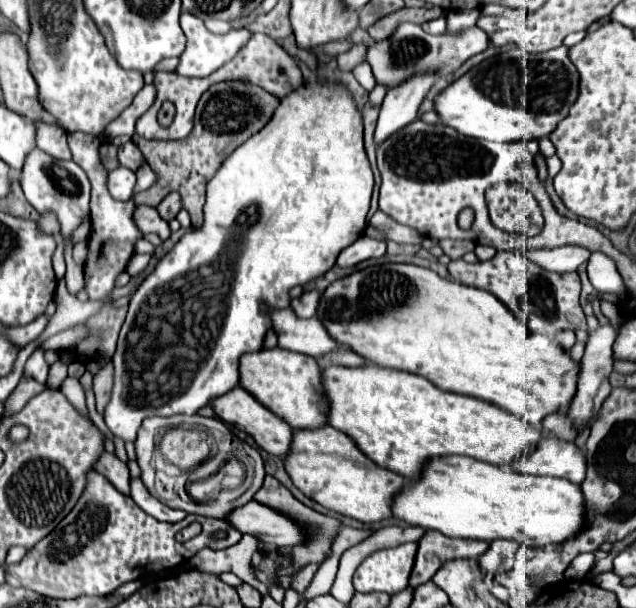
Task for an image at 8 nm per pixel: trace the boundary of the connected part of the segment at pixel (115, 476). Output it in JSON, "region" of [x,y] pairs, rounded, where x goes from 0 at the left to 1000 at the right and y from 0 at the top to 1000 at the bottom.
{"region":[[[159,745],[159,752],[153,755],[149,775],[156,775],[159,781],[165,781],[181,801],[184,808],[203,814],[203,771],[193,758],[187,758],[178,745]]]}

